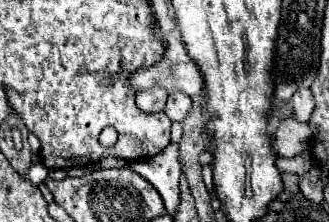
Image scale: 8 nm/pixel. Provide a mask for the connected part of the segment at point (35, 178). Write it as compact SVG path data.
M38 162L30 168L27 179L35 186L39 186L40 183L48 177L49 170L41 163Z

